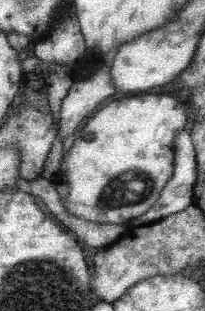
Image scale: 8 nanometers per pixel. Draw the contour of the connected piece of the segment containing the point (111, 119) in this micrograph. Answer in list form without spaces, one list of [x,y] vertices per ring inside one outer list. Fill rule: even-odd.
[[[139,94],[103,103],[79,128],[73,144],[62,157],[58,176],[65,172],[68,195],[62,206],[77,217],[97,224],[127,224],[149,211],[174,172],[175,138],[189,120],[187,108],[171,96]]]

